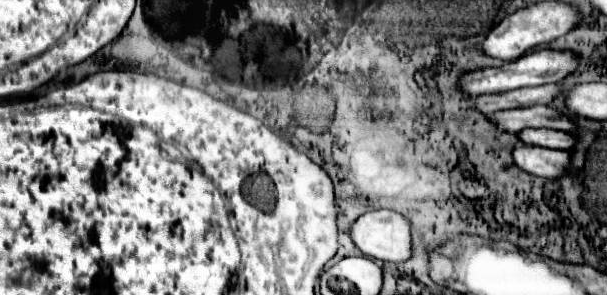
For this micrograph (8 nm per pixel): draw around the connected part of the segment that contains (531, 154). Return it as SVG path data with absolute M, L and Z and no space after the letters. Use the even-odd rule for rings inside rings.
M517 145L511 151L513 163L537 177L557 179L569 169L569 153L561 149L547 149L535 145Z

